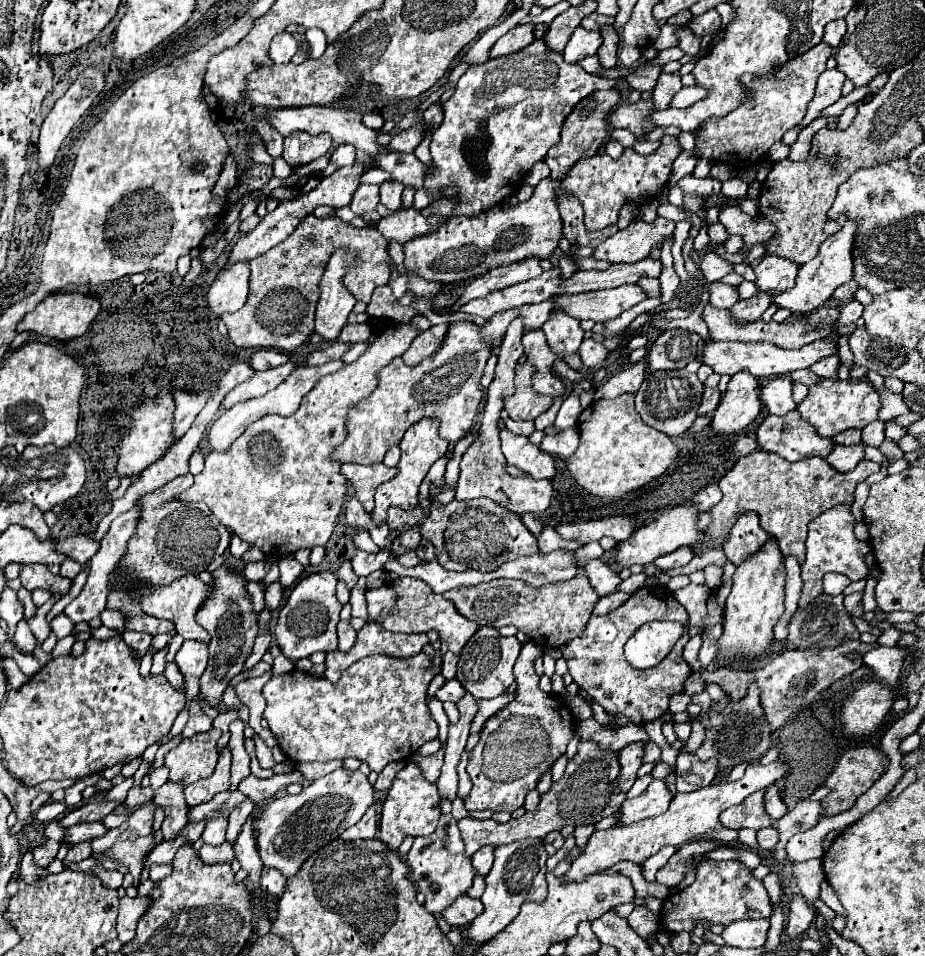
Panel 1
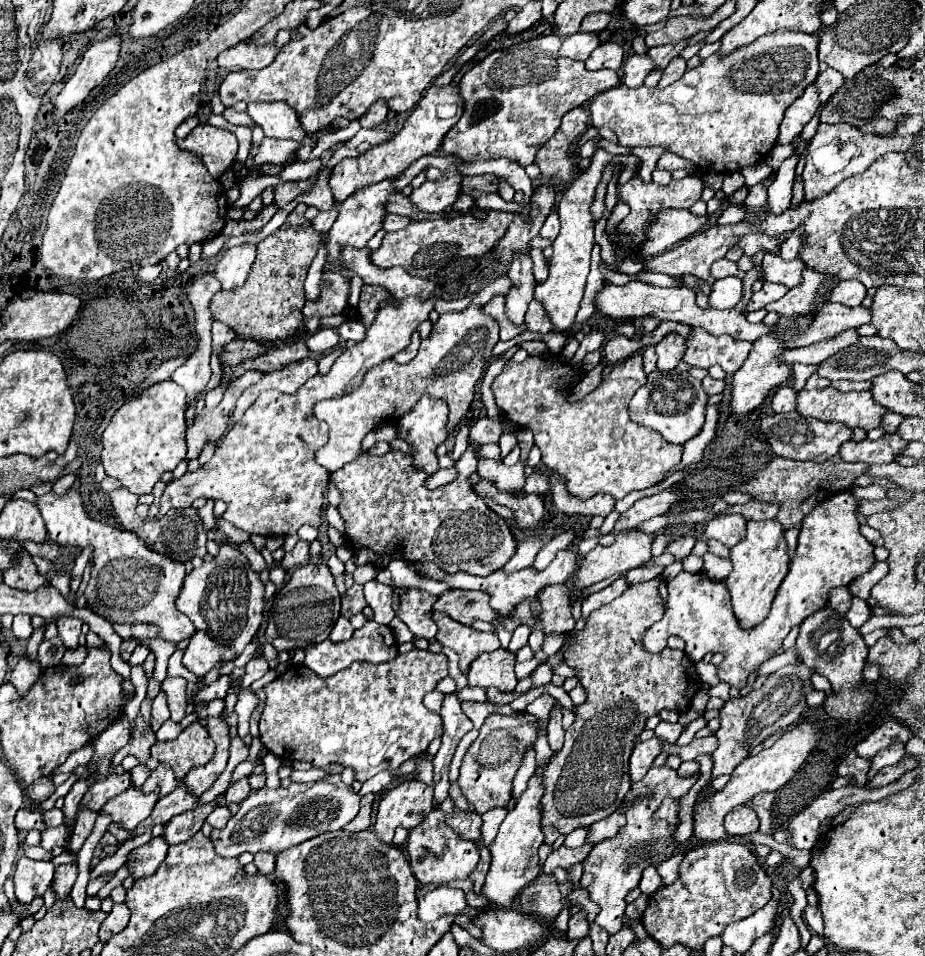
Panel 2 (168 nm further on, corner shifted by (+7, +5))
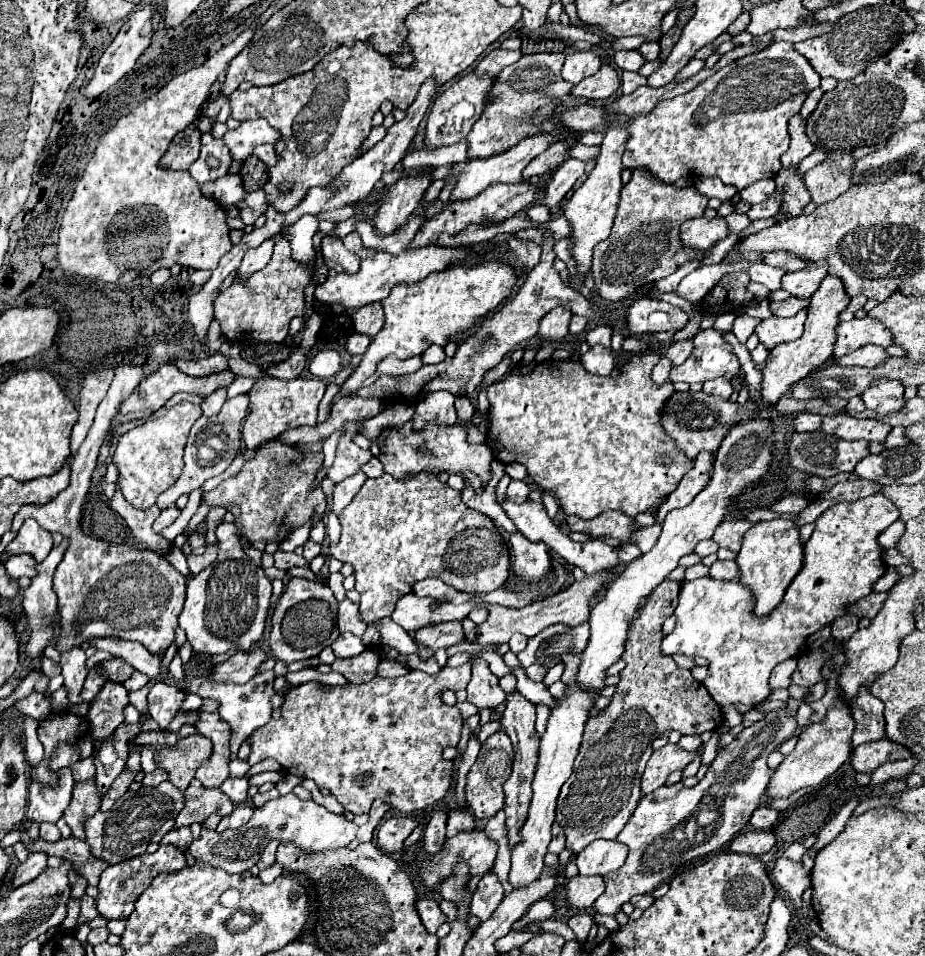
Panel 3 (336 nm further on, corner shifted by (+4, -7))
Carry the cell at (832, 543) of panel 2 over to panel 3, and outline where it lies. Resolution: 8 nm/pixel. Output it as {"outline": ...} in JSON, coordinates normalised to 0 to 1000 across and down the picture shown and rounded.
{"outline":[[[951,517],[895,531],[880,546],[882,552],[869,569],[869,590],[848,621],[850,634],[845,630],[824,646],[811,644],[811,619],[800,609],[770,607],[768,603],[739,607],[729,640],[731,657],[716,667],[716,684],[726,686],[735,682],[748,688],[765,688],[768,707],[761,711],[761,718],[778,738],[815,738],[815,734],[828,732],[832,726],[830,707],[835,699],[861,686],[865,674],[878,661],[899,653],[904,644],[912,642],[919,630],[943,619],[947,607],[958,598],[947,563],[971,540],[969,529]]]}

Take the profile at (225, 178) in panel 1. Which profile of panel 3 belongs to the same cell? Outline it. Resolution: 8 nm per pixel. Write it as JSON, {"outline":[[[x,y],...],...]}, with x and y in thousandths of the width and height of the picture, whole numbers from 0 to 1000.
{"outline":[[[223,138],[218,140],[216,165],[208,169],[203,180],[214,192],[223,192],[244,184],[249,172],[251,172],[251,161],[246,159],[246,155],[240,151],[240,146],[231,146],[229,140]]]}

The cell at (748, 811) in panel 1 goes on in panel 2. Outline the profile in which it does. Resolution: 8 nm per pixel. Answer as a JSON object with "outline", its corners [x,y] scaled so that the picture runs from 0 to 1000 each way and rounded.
{"outline":[[[797,843],[784,854],[784,868],[788,874],[805,874],[821,868],[818,851],[808,843]]]}

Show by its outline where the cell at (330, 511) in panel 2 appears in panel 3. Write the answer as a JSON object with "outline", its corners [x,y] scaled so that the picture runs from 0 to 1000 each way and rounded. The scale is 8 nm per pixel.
{"outline":[[[387,494],[383,498],[378,498],[376,502],[370,502],[363,510],[361,510],[361,521],[359,521],[359,536],[365,540],[376,527],[378,523],[385,519],[385,515],[389,513],[389,508],[394,506],[396,496]]]}

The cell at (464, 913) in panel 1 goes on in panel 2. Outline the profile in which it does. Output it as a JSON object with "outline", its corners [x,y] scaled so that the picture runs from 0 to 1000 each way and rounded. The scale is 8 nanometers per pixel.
{"outline":[[[475,927],[459,937],[453,937],[453,960],[468,964],[483,956],[496,956],[503,950],[503,935],[485,927]]]}

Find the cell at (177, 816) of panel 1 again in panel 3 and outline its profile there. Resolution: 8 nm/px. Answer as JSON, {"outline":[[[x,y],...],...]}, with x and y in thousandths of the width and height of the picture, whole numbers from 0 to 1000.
{"outline":[[[169,803],[166,808],[162,808],[162,810],[158,810],[158,812],[156,812],[154,820],[156,820],[156,822],[164,822],[164,824],[169,824],[169,822],[171,822],[171,820],[175,820],[177,816],[182,816],[182,808],[177,808],[177,805]]]}

